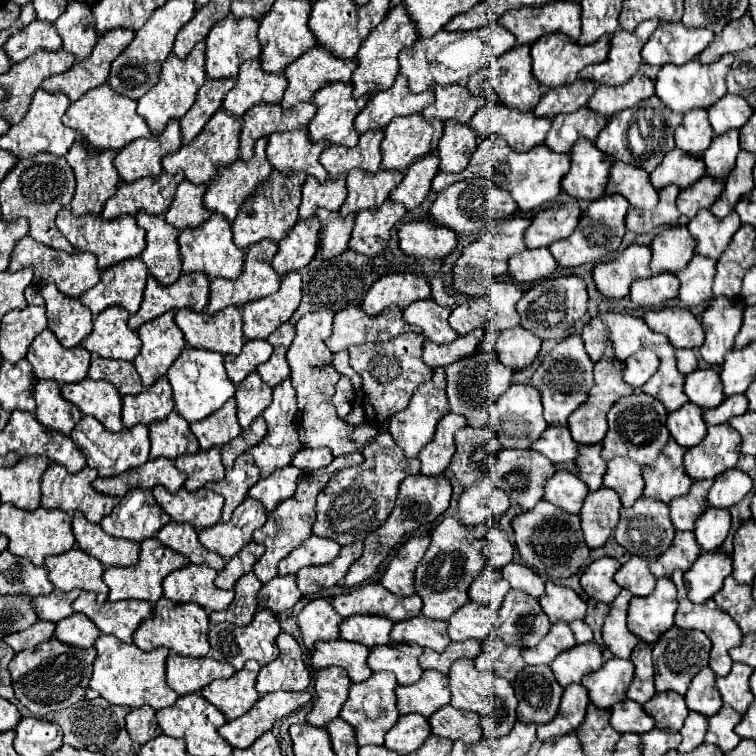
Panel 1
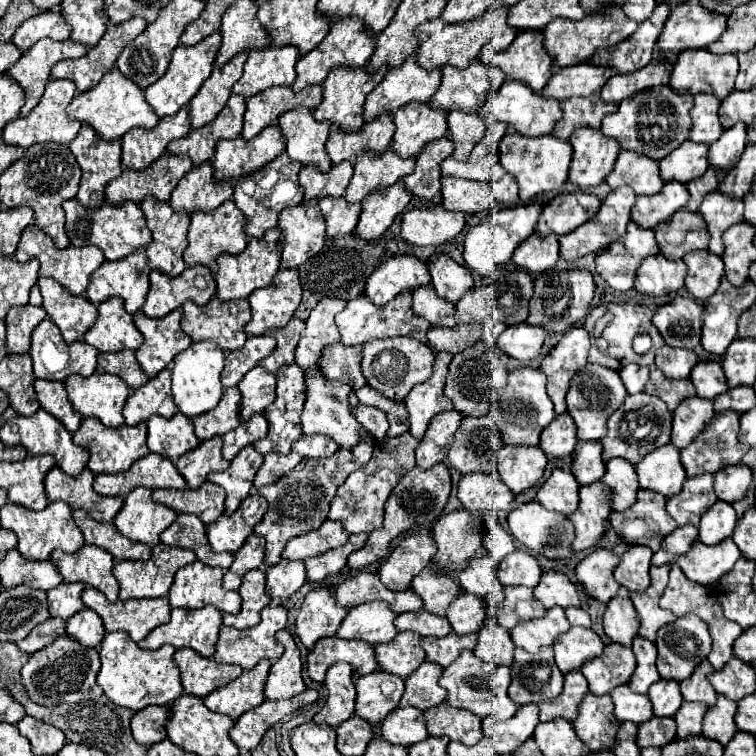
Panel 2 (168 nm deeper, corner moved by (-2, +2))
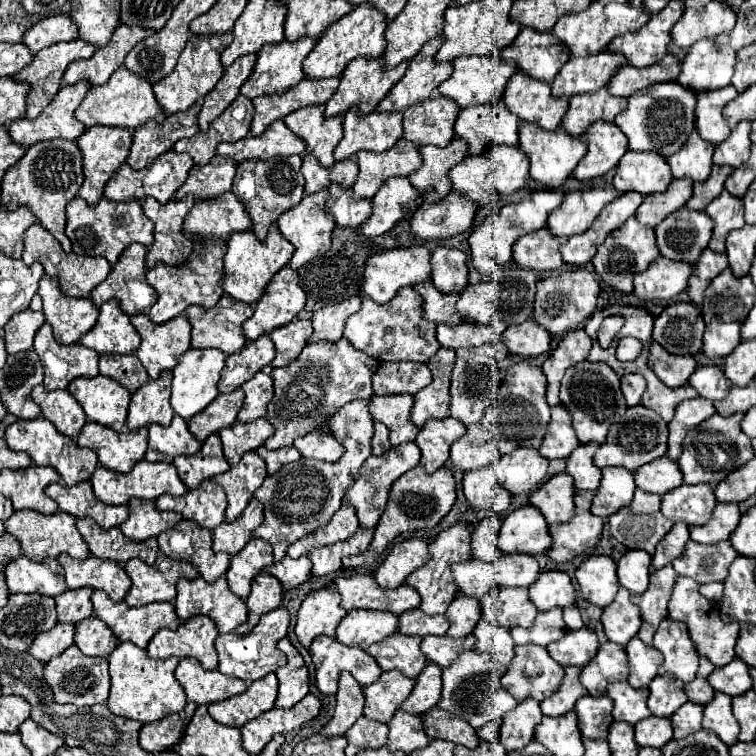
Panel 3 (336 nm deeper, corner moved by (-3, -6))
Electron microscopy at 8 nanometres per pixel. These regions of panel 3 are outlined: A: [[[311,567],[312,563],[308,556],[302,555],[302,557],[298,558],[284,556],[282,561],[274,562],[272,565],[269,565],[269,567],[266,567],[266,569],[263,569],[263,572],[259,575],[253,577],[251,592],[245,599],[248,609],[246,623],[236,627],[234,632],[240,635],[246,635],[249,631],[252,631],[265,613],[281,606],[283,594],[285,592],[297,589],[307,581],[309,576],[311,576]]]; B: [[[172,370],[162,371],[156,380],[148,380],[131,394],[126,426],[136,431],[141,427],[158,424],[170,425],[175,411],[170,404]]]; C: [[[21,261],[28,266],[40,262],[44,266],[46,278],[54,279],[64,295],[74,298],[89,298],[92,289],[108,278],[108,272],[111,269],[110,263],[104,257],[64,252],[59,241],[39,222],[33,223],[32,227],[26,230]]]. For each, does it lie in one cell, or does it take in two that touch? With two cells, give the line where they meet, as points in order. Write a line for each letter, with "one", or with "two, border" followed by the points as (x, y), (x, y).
A: two, border (263, 572), (271, 574), (285, 591)
B: one
C: one

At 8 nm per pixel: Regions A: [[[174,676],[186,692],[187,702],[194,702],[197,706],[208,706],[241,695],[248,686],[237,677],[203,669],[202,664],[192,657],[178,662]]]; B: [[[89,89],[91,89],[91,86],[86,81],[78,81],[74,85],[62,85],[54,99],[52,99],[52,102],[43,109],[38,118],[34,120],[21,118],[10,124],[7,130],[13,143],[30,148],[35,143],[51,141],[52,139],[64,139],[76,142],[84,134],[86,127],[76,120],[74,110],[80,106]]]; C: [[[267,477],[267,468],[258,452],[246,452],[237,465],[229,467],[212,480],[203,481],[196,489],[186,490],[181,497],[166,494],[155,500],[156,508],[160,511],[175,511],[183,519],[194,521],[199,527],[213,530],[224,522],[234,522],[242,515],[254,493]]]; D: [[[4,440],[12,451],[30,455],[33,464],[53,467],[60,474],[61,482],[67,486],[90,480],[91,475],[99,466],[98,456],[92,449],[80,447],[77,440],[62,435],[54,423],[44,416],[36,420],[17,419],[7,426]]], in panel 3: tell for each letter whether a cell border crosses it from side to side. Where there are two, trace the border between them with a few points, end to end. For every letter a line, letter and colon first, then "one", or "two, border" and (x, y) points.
A: one
B: one
C: two, border (211, 481), (219, 485), (225, 494), (225, 521)
D: one

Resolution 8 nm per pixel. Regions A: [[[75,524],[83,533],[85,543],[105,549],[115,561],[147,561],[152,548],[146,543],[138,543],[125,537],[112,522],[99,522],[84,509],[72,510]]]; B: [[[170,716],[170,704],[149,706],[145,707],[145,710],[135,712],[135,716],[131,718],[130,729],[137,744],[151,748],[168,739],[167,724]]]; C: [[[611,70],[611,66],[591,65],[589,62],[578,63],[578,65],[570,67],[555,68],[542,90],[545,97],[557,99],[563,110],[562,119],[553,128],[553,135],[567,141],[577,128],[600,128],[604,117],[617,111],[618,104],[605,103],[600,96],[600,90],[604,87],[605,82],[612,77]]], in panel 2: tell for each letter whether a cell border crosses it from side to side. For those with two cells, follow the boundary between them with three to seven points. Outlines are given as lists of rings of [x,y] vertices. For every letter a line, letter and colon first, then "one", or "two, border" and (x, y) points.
A: one
B: one
C: two, border (599, 92), (592, 92), (585, 96), (575, 95), (560, 102)

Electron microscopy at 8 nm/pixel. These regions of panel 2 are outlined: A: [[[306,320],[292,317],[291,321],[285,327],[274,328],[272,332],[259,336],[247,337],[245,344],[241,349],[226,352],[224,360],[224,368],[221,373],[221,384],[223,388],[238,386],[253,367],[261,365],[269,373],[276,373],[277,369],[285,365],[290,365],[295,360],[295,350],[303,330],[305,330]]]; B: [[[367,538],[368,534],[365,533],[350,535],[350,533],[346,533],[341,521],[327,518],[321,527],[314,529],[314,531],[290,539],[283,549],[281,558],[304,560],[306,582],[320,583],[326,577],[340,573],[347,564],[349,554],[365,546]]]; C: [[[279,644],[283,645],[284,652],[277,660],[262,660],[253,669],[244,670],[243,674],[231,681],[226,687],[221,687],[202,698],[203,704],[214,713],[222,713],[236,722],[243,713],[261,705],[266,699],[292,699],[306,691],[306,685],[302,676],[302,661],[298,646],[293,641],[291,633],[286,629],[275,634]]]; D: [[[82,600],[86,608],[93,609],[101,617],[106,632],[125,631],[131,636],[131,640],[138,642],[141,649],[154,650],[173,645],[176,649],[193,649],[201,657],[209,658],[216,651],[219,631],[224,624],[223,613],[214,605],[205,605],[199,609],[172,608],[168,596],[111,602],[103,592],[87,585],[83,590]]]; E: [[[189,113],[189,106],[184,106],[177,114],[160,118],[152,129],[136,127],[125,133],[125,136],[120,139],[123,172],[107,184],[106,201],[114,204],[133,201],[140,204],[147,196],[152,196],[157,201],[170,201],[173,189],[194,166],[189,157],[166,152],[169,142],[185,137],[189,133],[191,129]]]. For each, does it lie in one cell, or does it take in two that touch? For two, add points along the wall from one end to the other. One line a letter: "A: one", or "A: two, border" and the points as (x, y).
A: two, border (268, 333), (275, 340), (275, 345), (259, 362), (260, 364)
B: two, border (350, 535), (339, 546), (329, 548), (319, 554), (303, 559)
C: two, border (272, 662), (263, 685), (266, 698)
D: two, border (172, 608), (169, 620), (158, 624), (142, 639), (137, 641)
E: two, border (165, 152), (140, 170), (123, 167)

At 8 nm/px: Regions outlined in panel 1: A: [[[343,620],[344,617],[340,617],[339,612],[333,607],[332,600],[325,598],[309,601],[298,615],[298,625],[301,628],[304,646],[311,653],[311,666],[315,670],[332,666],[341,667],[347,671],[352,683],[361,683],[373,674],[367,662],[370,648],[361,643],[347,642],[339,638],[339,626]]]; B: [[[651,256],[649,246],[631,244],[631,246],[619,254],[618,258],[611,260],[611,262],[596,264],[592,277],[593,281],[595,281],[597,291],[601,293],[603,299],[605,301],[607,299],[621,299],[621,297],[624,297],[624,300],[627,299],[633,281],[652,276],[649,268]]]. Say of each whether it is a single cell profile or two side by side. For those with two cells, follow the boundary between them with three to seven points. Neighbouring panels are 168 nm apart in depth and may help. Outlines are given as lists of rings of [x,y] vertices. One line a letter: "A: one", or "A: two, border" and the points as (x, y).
A: two, border (338, 638), (319, 640), (313, 646), (312, 652)
B: one

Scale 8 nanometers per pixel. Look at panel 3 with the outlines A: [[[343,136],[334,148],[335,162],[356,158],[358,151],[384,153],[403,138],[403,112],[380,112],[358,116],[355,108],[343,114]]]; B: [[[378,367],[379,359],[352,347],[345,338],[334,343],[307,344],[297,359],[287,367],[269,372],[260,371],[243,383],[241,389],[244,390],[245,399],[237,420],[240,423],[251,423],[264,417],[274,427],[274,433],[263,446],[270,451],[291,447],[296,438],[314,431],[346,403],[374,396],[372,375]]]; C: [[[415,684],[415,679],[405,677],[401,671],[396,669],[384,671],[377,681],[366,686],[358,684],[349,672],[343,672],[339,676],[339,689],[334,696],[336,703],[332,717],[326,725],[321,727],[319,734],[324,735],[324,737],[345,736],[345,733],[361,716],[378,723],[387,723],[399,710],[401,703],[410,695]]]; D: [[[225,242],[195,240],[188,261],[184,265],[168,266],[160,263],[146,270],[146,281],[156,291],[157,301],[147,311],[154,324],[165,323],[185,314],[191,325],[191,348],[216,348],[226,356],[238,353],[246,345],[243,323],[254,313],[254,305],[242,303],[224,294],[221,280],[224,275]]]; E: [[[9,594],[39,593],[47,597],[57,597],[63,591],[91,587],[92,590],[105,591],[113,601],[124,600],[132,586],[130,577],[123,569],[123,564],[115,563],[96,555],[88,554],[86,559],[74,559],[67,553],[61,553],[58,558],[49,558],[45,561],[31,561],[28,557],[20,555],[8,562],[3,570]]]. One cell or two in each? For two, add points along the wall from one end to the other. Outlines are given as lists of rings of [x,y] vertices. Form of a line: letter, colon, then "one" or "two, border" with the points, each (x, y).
A: one
B: two, border (269, 371), (274, 395), (267, 404), (266, 417)
C: two, border (363, 686), (364, 701), (363, 715)
D: two, border (223, 293), (210, 308), (205, 309), (197, 304), (191, 304), (184, 311), (185, 313)
E: two, border (57, 558), (56, 560), (62, 568), (67, 589)

